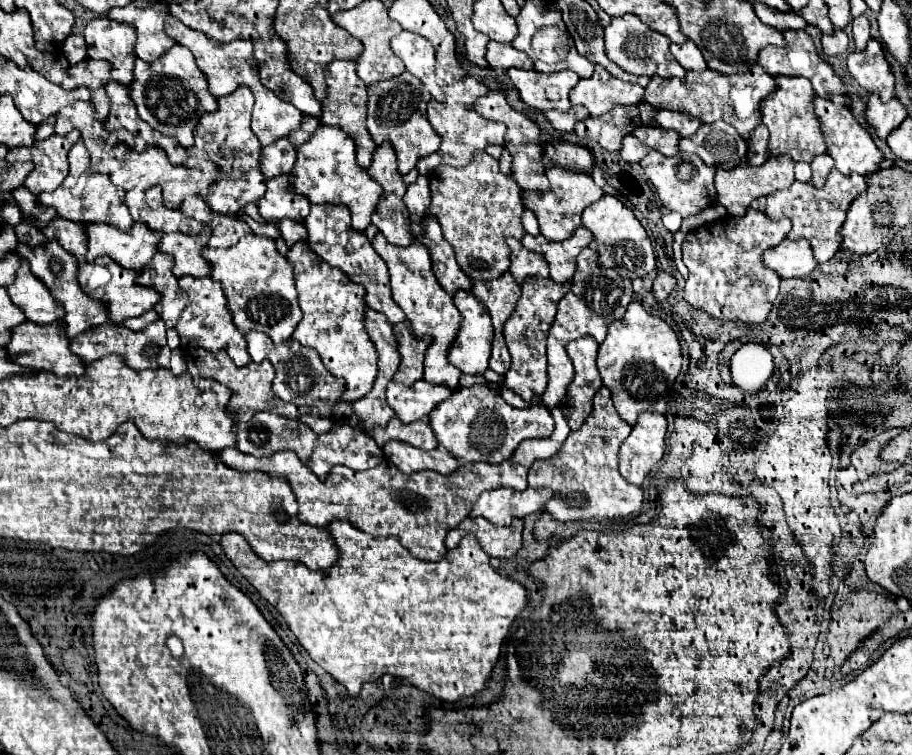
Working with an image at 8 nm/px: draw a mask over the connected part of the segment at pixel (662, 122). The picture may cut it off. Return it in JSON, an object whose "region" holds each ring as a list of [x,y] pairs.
{"region":[[[659,111],[657,117],[655,117],[655,121],[657,121],[659,127],[663,127],[663,129],[673,129],[673,131],[677,131],[681,137],[691,137],[691,135],[699,129],[699,125],[703,123],[701,119],[697,119],[697,117],[691,119],[689,115],[679,113],[679,111]]]}

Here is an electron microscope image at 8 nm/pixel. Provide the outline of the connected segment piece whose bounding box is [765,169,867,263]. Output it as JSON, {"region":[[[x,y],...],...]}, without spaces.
{"region":[[[837,169],[831,171],[831,175],[827,177],[827,183],[817,189],[811,183],[801,183],[795,181],[791,187],[783,189],[783,191],[775,191],[767,197],[767,207],[765,207],[765,215],[769,219],[781,219],[787,217],[791,219],[793,227],[787,233],[789,241],[797,241],[797,239],[807,239],[811,243],[813,249],[813,257],[819,263],[829,261],[841,247],[841,227],[845,221],[845,209],[849,209],[849,205],[853,203],[853,199],[857,195],[861,195],[867,189],[867,181],[861,175],[843,175]]]}

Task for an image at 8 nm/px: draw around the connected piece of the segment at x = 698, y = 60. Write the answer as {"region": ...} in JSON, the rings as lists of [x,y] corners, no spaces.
{"region":[[[687,39],[685,43],[681,43],[681,45],[671,43],[671,53],[673,53],[673,57],[675,57],[687,71],[703,71],[703,69],[707,69],[701,51],[699,51],[697,45],[695,45],[693,41],[689,41],[689,39]]]}

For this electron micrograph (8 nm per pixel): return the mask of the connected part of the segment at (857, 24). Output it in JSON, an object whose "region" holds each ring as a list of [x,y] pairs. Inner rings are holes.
{"region":[[[865,15],[853,19],[853,49],[855,51],[863,51],[867,47],[867,41],[871,39],[869,35],[869,21]]]}

